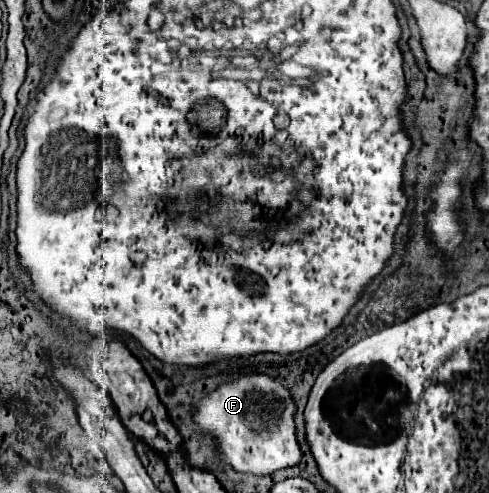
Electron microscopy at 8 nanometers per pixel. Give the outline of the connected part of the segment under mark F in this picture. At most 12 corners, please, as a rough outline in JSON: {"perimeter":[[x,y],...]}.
{"perimeter":[[266,373],[194,405],[238,471],[298,465],[296,407]]}

